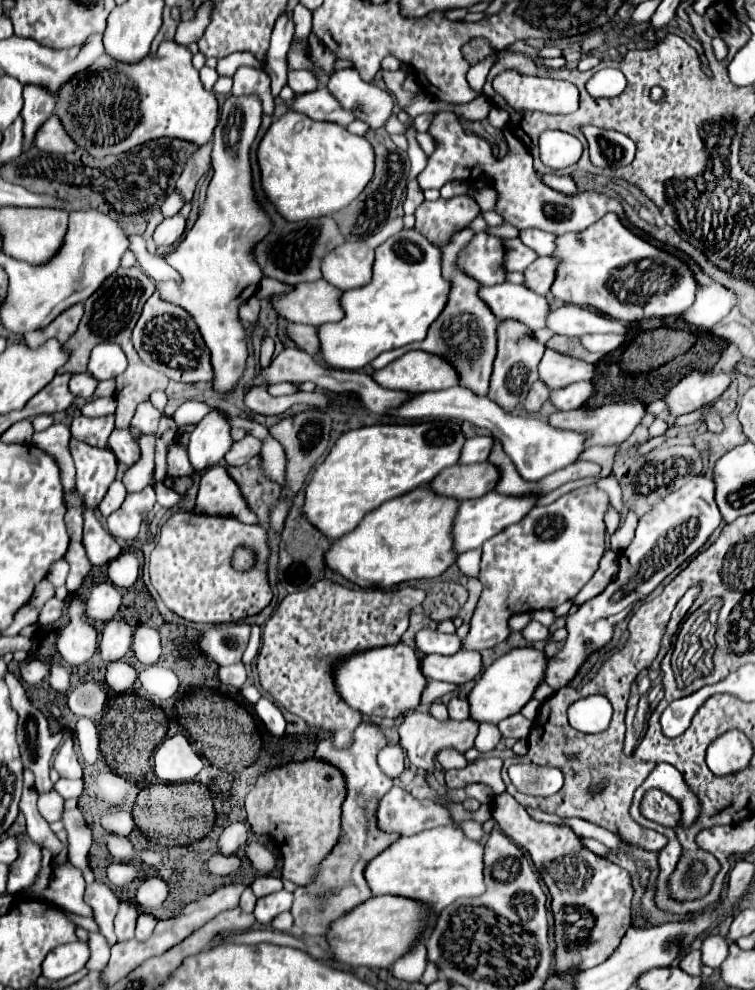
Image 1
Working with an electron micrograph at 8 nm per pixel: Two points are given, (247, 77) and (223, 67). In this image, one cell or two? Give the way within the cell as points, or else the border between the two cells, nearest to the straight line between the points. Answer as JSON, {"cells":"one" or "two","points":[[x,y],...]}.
{"cells":"two","points":[[233,77],[236,73],[236,70],[238,70],[238,68],[241,68],[242,66],[251,66],[252,68],[263,69]]}

